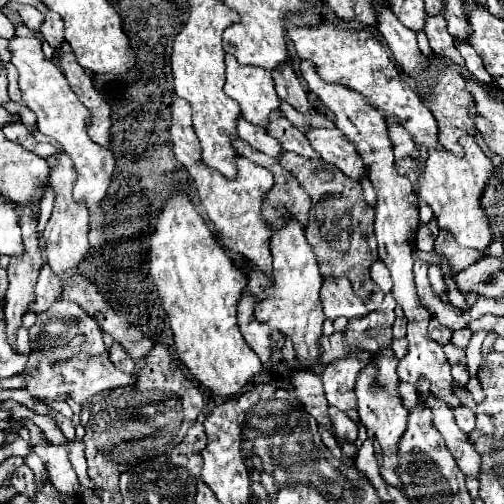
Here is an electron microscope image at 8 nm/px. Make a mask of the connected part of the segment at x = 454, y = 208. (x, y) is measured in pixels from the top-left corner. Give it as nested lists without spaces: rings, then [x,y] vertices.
[[[385,117],[385,123],[387,123],[389,139],[391,139],[393,151],[395,151],[395,169],[399,171],[399,175],[407,177],[413,183],[417,195],[425,203],[431,205],[433,213],[439,219],[439,229],[451,231],[461,247],[471,247],[471,249],[487,255],[489,243],[491,243],[491,233],[489,233],[487,217],[479,207],[479,197],[483,193],[487,179],[493,173],[493,163],[479,149],[479,145],[475,143],[475,137],[471,133],[463,133],[459,137],[459,143],[463,147],[463,157],[453,155],[447,149],[431,149],[425,159],[425,165],[419,167],[419,163],[415,163],[415,159],[411,157],[411,153],[417,149],[415,149],[415,143],[411,141],[411,137],[407,135],[407,131],[403,131],[403,127],[399,127],[399,123],[395,123],[395,119]]]

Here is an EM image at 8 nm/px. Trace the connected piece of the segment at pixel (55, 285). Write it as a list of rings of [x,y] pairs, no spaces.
[[[43,263],[43,269],[39,271],[39,281],[35,285],[35,303],[31,303],[29,311],[37,313],[37,311],[47,311],[51,307],[53,301],[57,301],[59,293],[61,293],[61,279],[51,271],[51,267],[47,267],[47,263]]]

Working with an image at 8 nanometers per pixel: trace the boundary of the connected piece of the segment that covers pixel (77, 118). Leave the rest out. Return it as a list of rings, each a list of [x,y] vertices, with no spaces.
[[[15,35],[9,41],[9,53],[11,53],[11,63],[19,71],[19,91],[21,91],[23,103],[37,115],[39,131],[47,137],[53,137],[73,161],[73,169],[77,173],[77,179],[73,185],[73,197],[79,201],[83,199],[87,203],[87,207],[91,211],[89,243],[95,251],[101,251],[105,239],[101,237],[99,229],[105,223],[105,217],[99,209],[99,203],[105,197],[105,191],[111,181],[111,173],[113,173],[113,165],[115,165],[113,153],[105,147],[99,147],[99,143],[91,141],[91,137],[87,135],[89,111],[77,101],[77,95],[71,91],[63,73],[51,63],[51,59],[47,59],[43,55],[39,39]]]

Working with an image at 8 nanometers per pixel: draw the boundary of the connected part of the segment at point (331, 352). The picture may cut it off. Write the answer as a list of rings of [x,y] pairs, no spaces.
[[[391,293],[383,299],[383,309],[371,311],[363,319],[351,319],[347,323],[347,331],[333,333],[329,337],[321,337],[323,363],[331,363],[335,359],[343,359],[351,351],[369,351],[391,347],[391,325],[395,321],[395,299]]]

